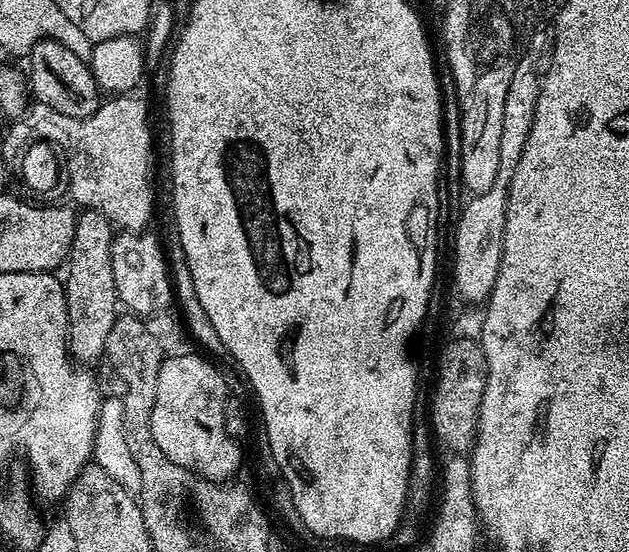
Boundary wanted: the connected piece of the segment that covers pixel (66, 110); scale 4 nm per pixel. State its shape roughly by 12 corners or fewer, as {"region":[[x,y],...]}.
{"region":[[57,41],[27,54],[33,98],[70,118],[102,103],[91,66]]}

